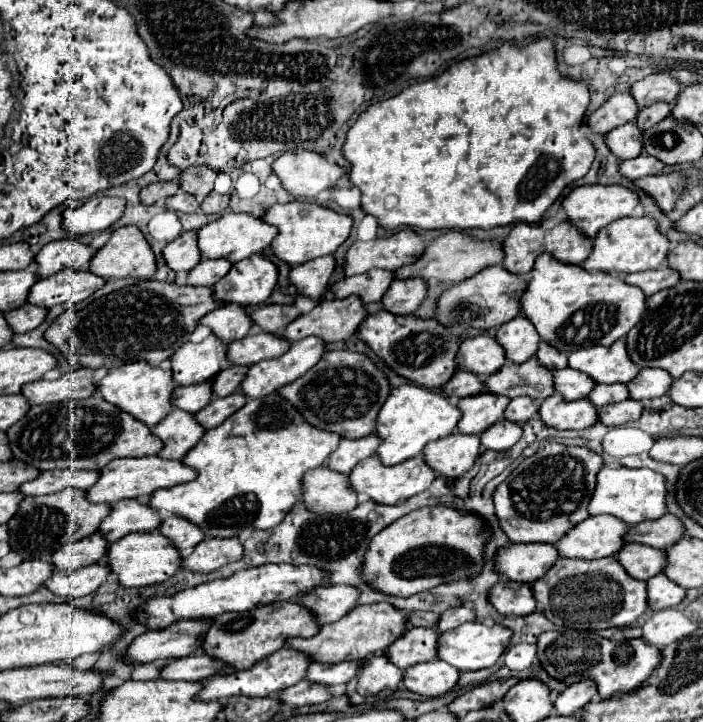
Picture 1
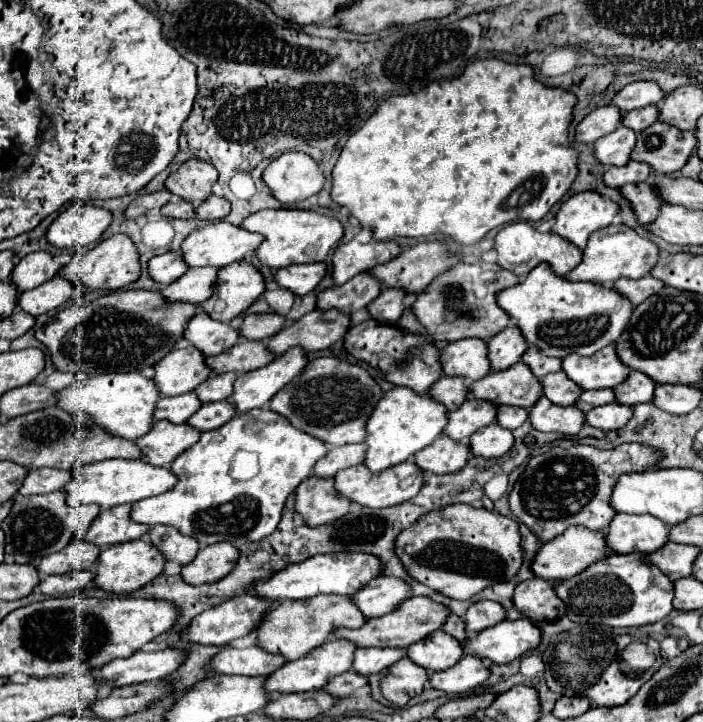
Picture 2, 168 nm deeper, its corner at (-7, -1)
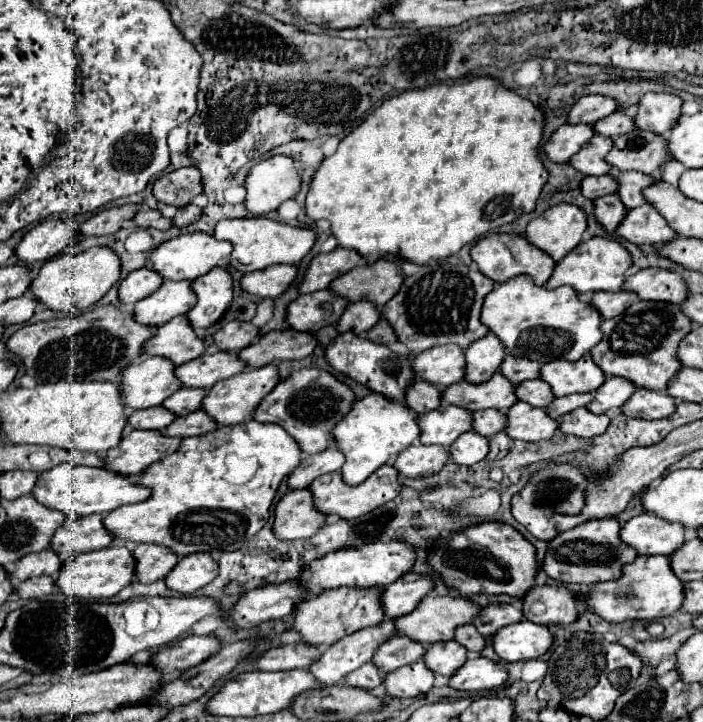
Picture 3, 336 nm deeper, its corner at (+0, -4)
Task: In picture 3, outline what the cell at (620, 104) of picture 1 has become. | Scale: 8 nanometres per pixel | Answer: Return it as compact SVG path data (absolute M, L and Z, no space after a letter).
M564 124L550 136L550 140L542 146L542 150L552 162L568 162L592 136L594 128L588 124L576 124L576 126Z

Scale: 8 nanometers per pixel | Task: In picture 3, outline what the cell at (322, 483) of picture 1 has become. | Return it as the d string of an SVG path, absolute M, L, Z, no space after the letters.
M302 488L302 490L290 490L286 492L280 502L276 504L274 508L274 514L276 514L276 520L274 520L274 526L272 526L272 532L278 540L298 540L298 538L310 538L314 536L320 526L324 524L324 518L314 506L312 506L312 494L310 490Z

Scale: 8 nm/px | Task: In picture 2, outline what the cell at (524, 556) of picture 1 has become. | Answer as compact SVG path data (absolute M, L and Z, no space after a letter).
M569 527L563 535L543 543L539 547L539 551L535 553L533 561L531 561L531 571L535 573L535 577L541 577L541 579L547 579L547 581L563 581L563 579L569 579L577 573L581 573L583 569L587 569L593 561L597 559L603 559L607 555L611 555L613 551L605 545L603 541L605 533L603 531L587 531L585 527Z

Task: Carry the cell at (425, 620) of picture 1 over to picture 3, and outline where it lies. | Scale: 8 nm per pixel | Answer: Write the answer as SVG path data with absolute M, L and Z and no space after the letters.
M466 624L466 626L460 626L456 630L456 636L454 640L458 644L462 644L468 652L482 652L484 646L486 646L486 638L482 634L478 634L478 630L472 626L472 624Z

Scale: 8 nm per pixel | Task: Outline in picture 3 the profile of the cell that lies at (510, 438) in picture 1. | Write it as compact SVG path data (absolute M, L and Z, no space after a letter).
M466 432L456 442L452 442L448 450L450 450L450 458L456 464L472 466L472 464L476 464L476 462L486 458L486 454L488 454L488 440L484 436L480 436L480 434Z

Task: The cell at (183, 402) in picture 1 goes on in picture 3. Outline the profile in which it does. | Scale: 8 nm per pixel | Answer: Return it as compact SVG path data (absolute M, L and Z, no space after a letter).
M154 406L150 410L134 410L128 414L128 426L134 430L160 430L174 420L176 416L162 406Z

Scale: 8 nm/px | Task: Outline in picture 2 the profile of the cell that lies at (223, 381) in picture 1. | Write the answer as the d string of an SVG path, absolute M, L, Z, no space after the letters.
M213 375L205 383L201 383L195 393L203 403L227 401L229 395L233 395L233 379L237 379L237 375Z

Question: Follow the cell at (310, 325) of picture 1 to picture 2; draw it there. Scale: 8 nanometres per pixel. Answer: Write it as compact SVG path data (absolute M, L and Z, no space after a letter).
M311 311L301 319L293 321L289 327L281 329L267 347L275 355L283 355L291 347L303 347L305 351L321 351L337 341L345 339L351 327L349 315L341 311Z

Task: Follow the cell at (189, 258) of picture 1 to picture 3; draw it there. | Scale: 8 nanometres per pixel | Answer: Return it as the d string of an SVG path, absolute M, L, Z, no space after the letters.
M140 268L130 272L118 288L118 298L122 304L134 304L146 296L150 296L152 292L156 292L162 284L162 278L158 278L158 274L154 274L154 270L150 268Z

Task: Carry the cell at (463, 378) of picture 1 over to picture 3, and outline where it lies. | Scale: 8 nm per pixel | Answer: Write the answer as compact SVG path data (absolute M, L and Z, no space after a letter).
M414 382L410 388L406 388L406 406L410 410L422 414L428 410L436 410L442 404L442 394L440 388L428 382Z

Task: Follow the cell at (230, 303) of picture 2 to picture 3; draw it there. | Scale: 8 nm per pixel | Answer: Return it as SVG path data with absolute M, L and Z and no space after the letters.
M216 266L208 274L202 274L202 278L194 278L192 290L196 294L196 304L186 318L194 328L208 328L230 308L232 276Z

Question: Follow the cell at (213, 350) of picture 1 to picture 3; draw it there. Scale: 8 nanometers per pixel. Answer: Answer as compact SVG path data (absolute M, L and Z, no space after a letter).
M150 356L140 364L130 364L122 370L120 392L124 406L140 410L160 406L168 396L180 388L180 380L174 376L174 364L168 358Z

